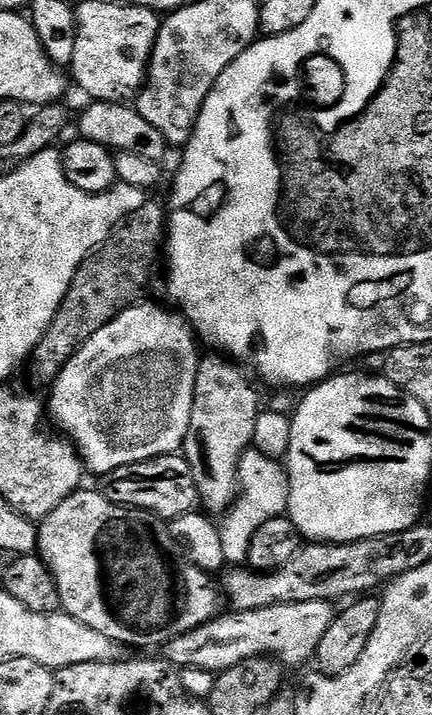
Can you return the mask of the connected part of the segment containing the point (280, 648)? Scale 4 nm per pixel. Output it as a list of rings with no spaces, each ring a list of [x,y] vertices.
[[[315,600],[314,602],[275,604],[266,606],[262,610],[246,610],[245,612],[232,610],[229,613],[229,616],[221,614],[211,623],[198,626],[198,630],[190,630],[163,645],[163,659],[180,670],[197,668],[198,670],[210,670],[217,674],[230,670],[234,666],[238,666],[238,662],[246,662],[255,656],[266,656],[279,660],[281,665],[288,670],[300,668],[307,660],[308,663],[315,661],[318,642],[322,642],[326,630],[330,630],[330,622],[334,622],[337,609],[334,607],[333,601]]]

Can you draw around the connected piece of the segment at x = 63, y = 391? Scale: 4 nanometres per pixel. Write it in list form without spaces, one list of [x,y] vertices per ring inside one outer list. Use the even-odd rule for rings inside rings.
[[[152,303],[135,304],[133,308],[127,308],[122,314],[118,314],[118,318],[114,322],[102,326],[102,330],[98,330],[98,334],[94,334],[94,338],[90,338],[90,342],[86,342],[86,346],[82,346],[82,350],[78,350],[78,354],[74,354],[74,358],[70,358],[70,362],[66,362],[66,366],[60,371],[59,376],[56,377],[51,385],[51,388],[53,387],[52,397],[47,397],[46,400],[46,412],[50,417],[51,423],[53,420],[61,428],[59,431],[75,444],[76,450],[80,454],[80,459],[84,461],[85,469],[89,473],[97,472],[97,477],[100,478],[107,476],[108,473],[118,470],[122,466],[130,466],[138,462],[153,460],[159,456],[170,456],[179,453],[184,447],[186,430],[190,426],[190,418],[194,410],[198,366],[200,365],[202,352],[201,349],[196,349],[198,337],[192,325],[179,311],[176,311],[177,313],[171,312],[170,309],[163,308],[160,304]]]

